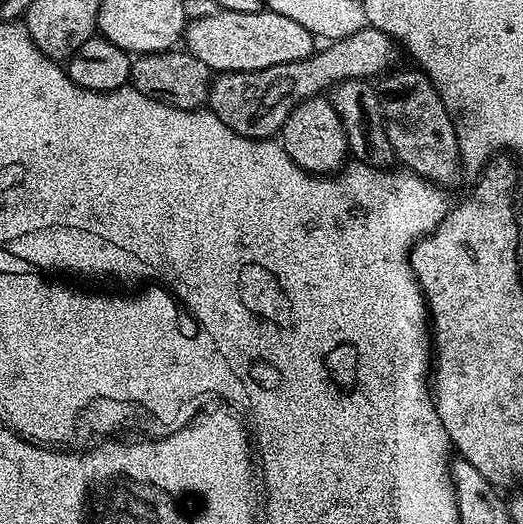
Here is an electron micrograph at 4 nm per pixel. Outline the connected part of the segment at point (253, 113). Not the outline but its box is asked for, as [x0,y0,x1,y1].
[207,27,398,139]

